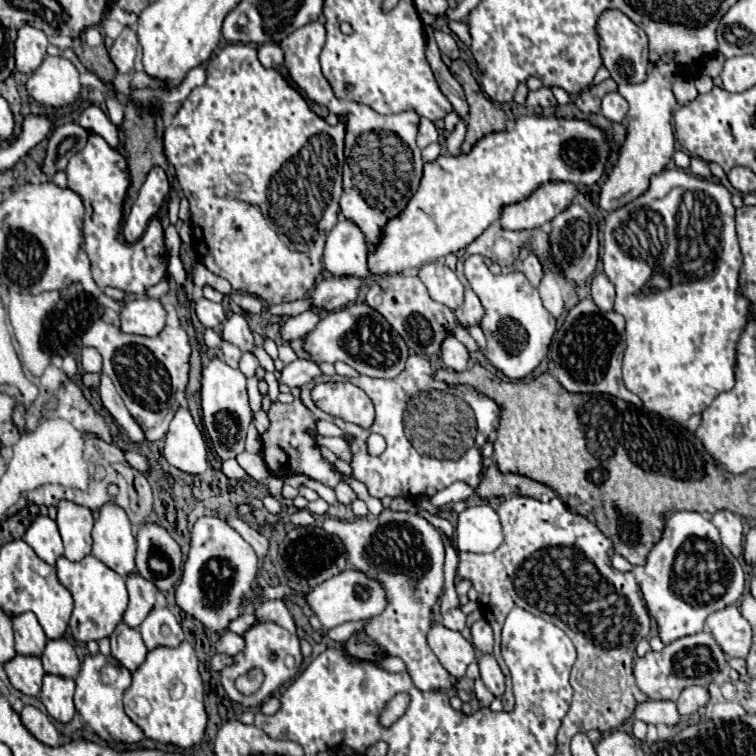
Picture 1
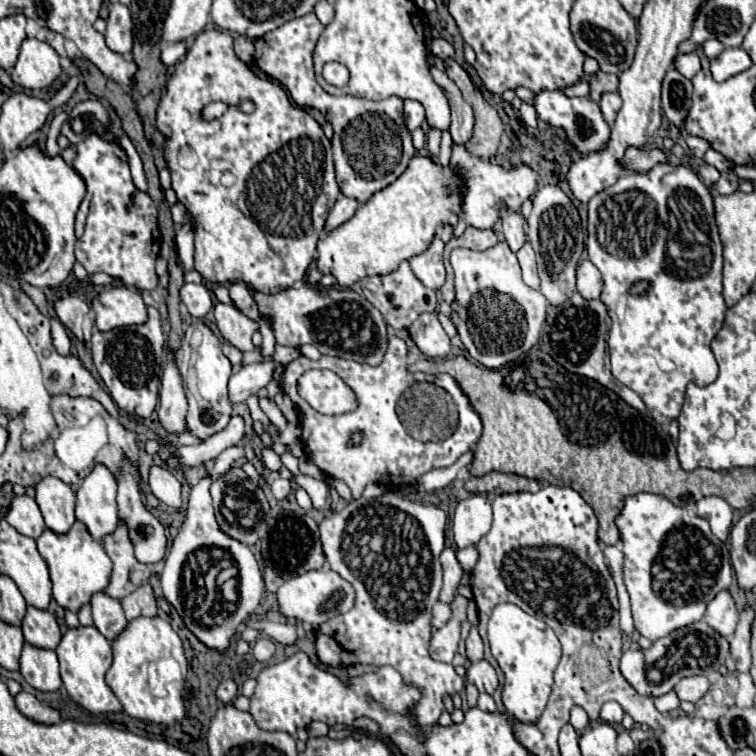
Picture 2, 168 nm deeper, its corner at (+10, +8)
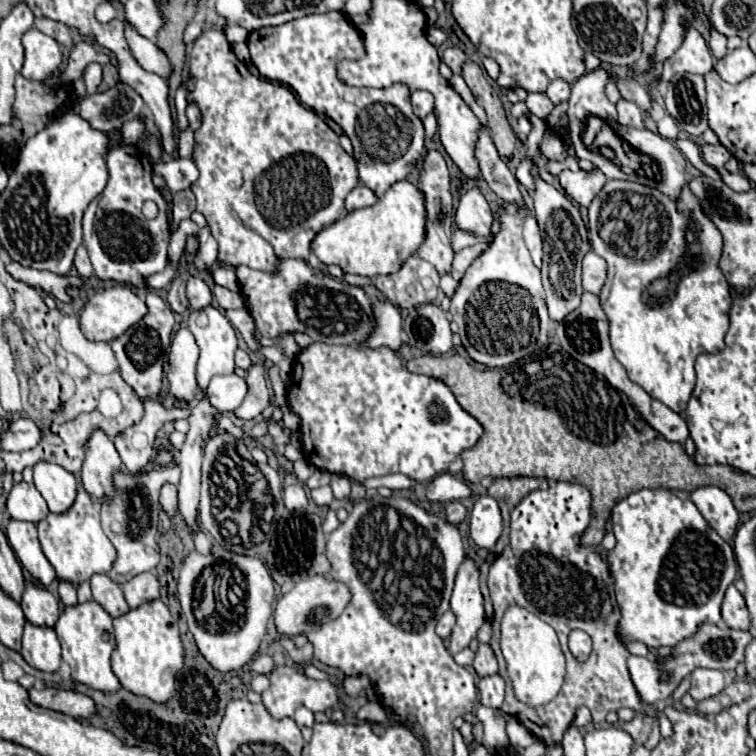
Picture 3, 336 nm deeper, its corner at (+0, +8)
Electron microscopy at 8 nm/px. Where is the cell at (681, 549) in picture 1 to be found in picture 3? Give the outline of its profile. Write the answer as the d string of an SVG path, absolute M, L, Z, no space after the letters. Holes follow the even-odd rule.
M666 488L638 490L620 500L612 510L616 548L608 552L610 572L616 584L616 600L622 612L618 634L622 640L640 640L648 648L674 646L692 636L702 622L720 622L720 604L726 588L738 576L738 562L732 546L706 524L690 498L680 498Z

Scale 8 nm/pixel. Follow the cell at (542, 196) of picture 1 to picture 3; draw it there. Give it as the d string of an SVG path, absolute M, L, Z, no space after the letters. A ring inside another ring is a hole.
M470 188L460 196L456 210L456 226L474 234L488 234L494 222L494 212L488 206L480 188Z

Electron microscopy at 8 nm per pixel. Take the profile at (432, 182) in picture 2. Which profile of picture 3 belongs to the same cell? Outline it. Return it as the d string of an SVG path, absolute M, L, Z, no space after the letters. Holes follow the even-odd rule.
M400 180L392 184L386 194L368 208L346 214L336 224L324 228L312 242L312 252L324 264L338 264L348 274L380 276L394 274L402 264L418 252L426 238L426 200L418 184Z

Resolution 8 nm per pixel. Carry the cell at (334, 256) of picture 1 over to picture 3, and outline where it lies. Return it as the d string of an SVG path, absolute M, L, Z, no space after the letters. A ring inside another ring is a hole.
M358 184L348 196L346 196L346 210L352 212L352 210L358 210L358 208L366 208L366 206L372 206L376 204L376 196L372 190L364 188L364 184Z

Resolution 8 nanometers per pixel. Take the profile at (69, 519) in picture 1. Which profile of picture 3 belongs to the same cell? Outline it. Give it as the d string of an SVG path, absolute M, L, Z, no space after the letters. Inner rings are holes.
M40 462L34 468L34 486L44 496L50 512L62 514L72 508L78 494L78 480L62 466Z

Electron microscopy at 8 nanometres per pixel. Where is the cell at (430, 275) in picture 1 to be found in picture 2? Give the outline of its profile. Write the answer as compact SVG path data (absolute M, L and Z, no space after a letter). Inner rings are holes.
M436 234L436 238L432 240L430 248L418 256L414 256L410 260L412 272L416 274L416 278L432 290L440 290L446 278L444 272L444 264L442 264L442 252L444 252L444 242L440 240L440 236Z

